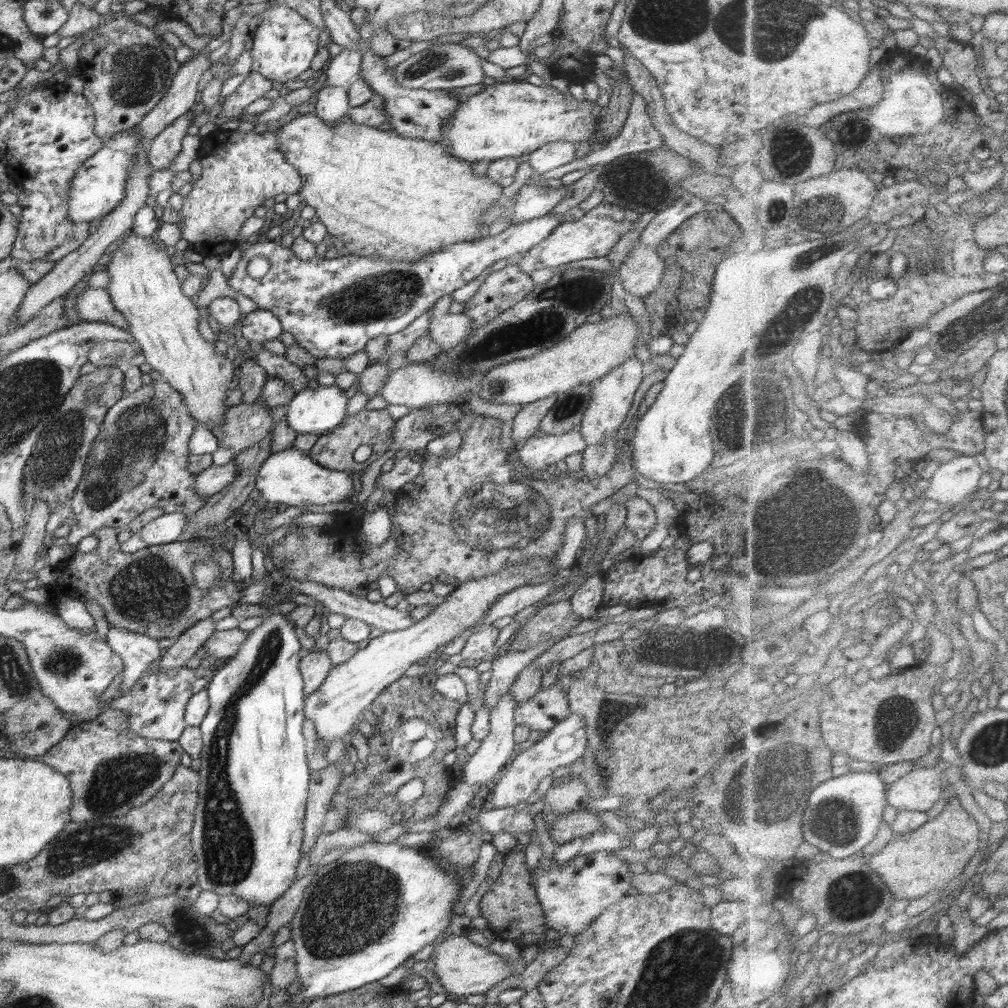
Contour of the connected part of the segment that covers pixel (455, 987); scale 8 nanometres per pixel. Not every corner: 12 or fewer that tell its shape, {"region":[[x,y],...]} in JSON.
{"region":[[452,934],[430,956],[464,999],[520,975],[526,962]]}

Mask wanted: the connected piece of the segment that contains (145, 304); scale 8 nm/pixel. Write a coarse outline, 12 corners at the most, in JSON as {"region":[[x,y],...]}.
{"region":[[133,231],[103,267],[144,362],[222,425],[231,360],[171,258]]}

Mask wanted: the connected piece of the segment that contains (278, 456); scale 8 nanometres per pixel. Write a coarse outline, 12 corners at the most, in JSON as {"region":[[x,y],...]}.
{"region":[[294,447],[256,475],[279,508],[355,502],[350,473]]}

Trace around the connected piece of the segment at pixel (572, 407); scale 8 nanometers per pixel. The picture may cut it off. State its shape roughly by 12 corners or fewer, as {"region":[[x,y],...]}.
{"region":[[591,384],[557,394],[539,433],[561,435],[579,425]]}

